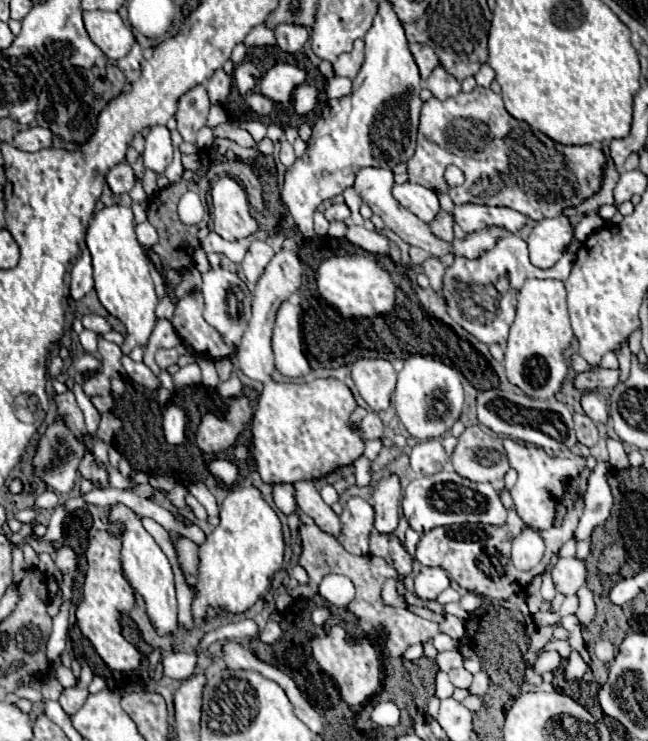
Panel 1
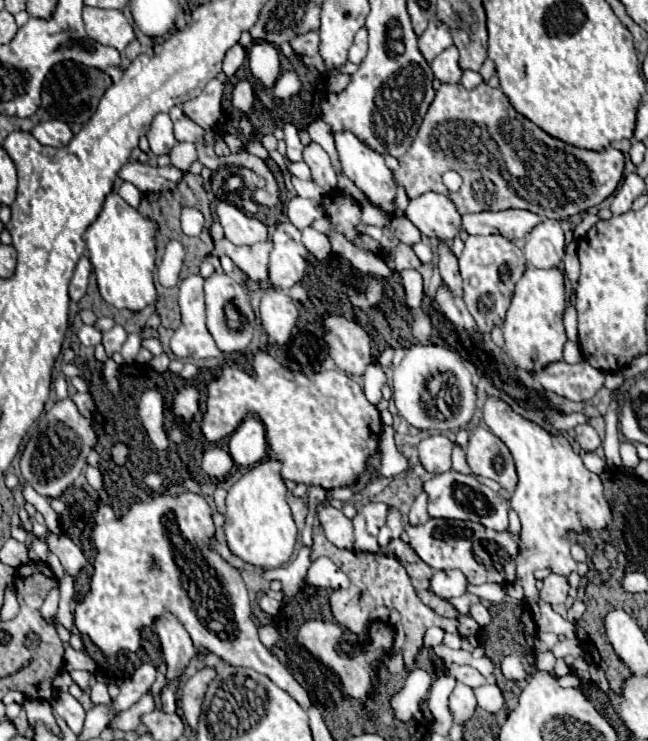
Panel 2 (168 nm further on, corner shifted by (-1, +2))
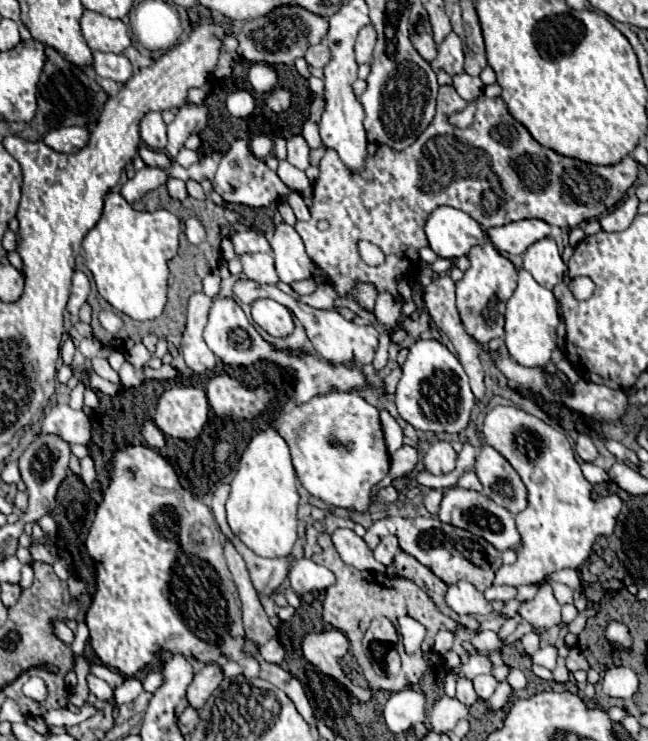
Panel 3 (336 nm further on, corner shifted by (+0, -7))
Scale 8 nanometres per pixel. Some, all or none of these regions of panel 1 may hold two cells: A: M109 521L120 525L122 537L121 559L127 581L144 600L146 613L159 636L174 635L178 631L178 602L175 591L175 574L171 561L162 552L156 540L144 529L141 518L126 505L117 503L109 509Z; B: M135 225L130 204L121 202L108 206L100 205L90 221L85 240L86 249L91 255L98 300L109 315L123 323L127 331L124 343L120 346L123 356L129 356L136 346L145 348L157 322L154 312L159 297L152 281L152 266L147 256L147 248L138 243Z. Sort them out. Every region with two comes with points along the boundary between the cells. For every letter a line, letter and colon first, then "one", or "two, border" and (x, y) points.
A: one
B: one

